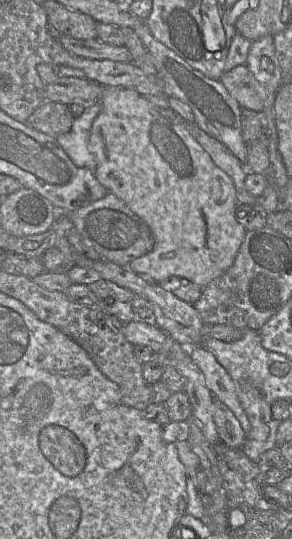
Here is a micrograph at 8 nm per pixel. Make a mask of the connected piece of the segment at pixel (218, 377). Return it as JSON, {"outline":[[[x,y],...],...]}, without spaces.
{"outline":[[[195,346],[187,349],[192,361],[204,374],[207,386],[214,397],[223,402],[239,420],[246,438],[250,430],[250,422],[238,399],[231,376],[218,362],[214,354],[206,348]]]}

